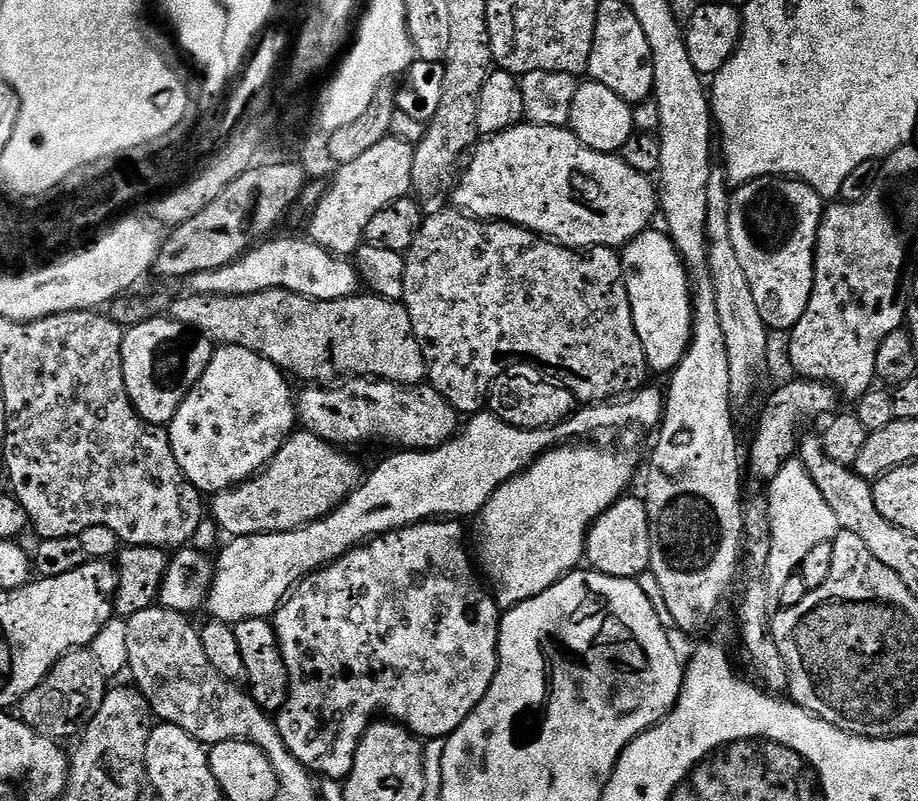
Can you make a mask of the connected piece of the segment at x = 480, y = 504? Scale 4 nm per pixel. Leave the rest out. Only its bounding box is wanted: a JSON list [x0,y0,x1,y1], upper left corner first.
[207,386,665,626]

